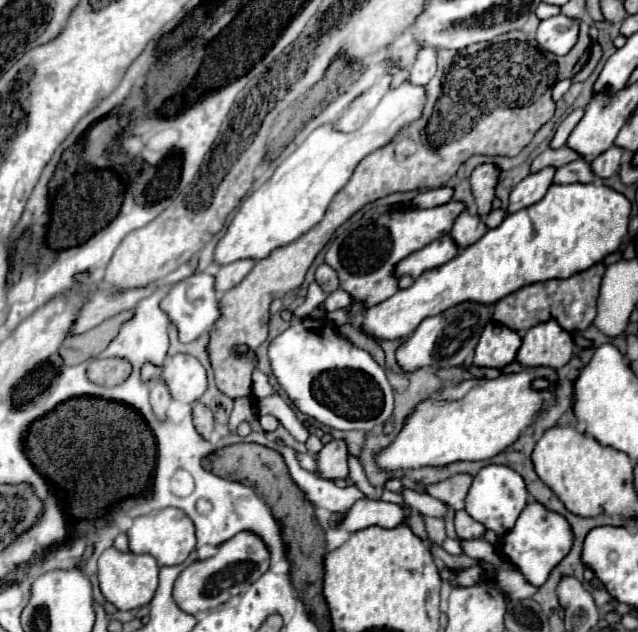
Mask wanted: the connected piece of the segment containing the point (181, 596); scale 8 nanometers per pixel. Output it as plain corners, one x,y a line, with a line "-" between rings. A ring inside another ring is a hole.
248,531
238,533
230,541
218,547
218,553
206,561
196,561
188,565
174,583
174,601
178,607
190,615
198,611
210,611
224,605
230,597
244,593
262,573
268,571
270,553
266,545

